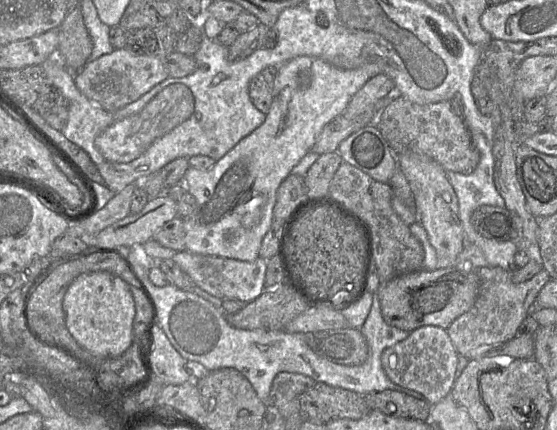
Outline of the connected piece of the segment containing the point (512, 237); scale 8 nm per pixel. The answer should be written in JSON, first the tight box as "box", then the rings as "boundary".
{"box":[471,205,520,242],"boundary":[[[481,205],[473,211],[471,224],[486,239],[517,242],[520,238],[520,221],[505,207]]]}

